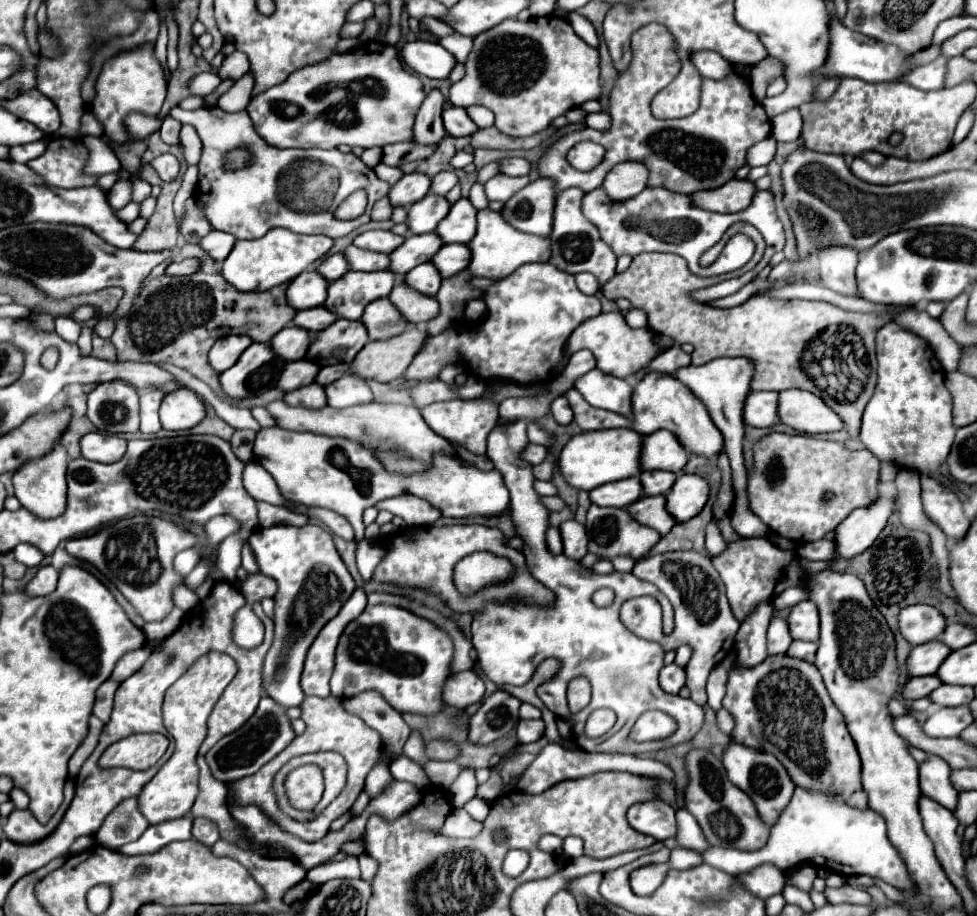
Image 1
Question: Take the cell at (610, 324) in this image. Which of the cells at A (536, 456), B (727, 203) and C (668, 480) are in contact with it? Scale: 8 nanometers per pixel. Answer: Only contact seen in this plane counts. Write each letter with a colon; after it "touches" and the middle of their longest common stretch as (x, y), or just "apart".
A: apart
B: apart
C: apart

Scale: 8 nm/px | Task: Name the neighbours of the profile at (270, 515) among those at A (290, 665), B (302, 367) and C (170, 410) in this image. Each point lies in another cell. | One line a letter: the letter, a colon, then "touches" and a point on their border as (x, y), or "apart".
A: touches (283, 524)
B: apart
C: apart

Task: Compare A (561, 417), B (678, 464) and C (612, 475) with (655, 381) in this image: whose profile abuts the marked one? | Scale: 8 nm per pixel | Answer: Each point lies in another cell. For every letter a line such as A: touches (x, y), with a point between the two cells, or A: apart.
A: apart
B: touches (676, 436)
C: touches (636, 431)

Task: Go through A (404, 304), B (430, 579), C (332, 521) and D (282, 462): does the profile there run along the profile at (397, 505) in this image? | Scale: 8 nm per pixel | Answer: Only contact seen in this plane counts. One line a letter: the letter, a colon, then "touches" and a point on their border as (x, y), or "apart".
A: apart
B: touches (426, 525)
C: apart
D: touches (417, 497)

